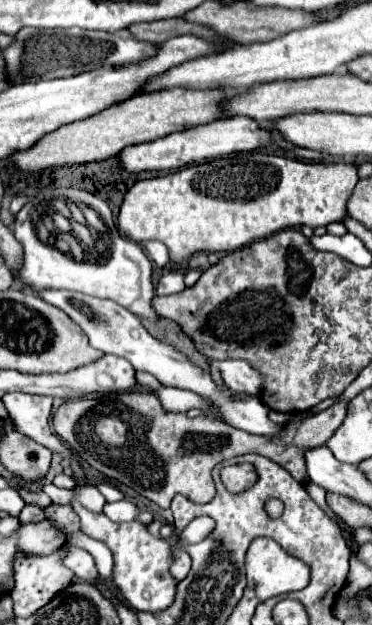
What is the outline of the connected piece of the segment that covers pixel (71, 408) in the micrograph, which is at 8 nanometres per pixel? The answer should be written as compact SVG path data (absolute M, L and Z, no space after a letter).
M134 389L124 393L108 393L94 399L66 401L54 415L52 427L68 447L94 469L132 487L136 493L168 509L174 495L184 495L196 503L208 503L214 493L212 469L236 455L260 453L280 463L298 483L308 479L304 469L302 449L324 445L332 433L342 425L348 413L348 401L336 401L326 411L314 413L298 423L284 427L284 437L268 441L226 425L208 415L194 419L184 413L170 413L162 407L158 395L150 389Z

